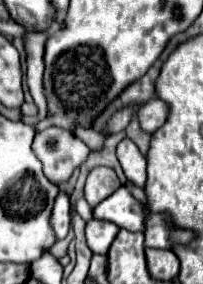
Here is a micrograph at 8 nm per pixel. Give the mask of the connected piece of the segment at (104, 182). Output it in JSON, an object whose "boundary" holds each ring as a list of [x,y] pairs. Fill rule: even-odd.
{"boundary":[[[95,166],[89,176],[87,176],[87,184],[85,184],[85,200],[89,202],[89,206],[99,204],[103,198],[107,198],[107,194],[115,192],[121,186],[117,174],[113,168],[107,166]]]}

